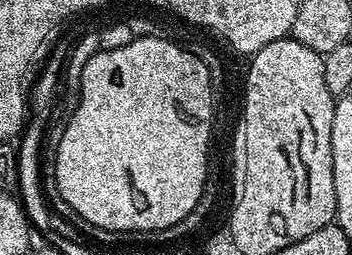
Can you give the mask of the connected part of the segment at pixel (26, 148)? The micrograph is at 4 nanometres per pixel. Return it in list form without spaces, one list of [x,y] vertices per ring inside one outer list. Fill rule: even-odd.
[[[53,57],[45,65],[45,70],[41,73],[41,78],[36,78],[35,84],[31,89],[31,116],[23,130],[23,136],[19,141],[19,156],[21,166],[19,167],[19,200],[24,208],[25,216],[29,218],[34,230],[42,229],[46,235],[63,235],[64,237],[76,238],[79,230],[71,222],[62,219],[59,214],[52,211],[46,201],[44,191],[41,190],[41,175],[38,165],[43,146],[43,134],[46,131],[46,124],[49,121],[53,108],[53,88],[58,88],[59,82],[63,77],[63,61],[60,57]]]

